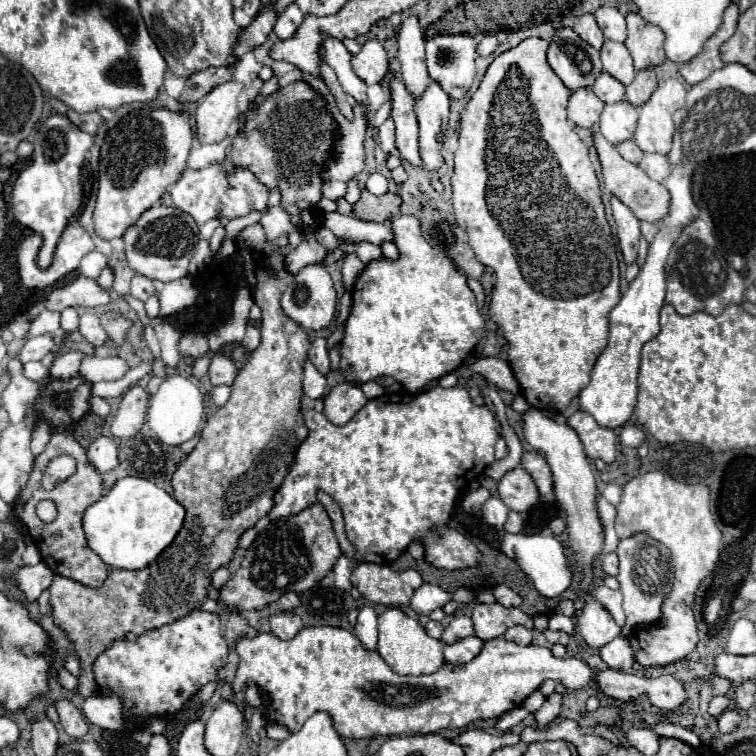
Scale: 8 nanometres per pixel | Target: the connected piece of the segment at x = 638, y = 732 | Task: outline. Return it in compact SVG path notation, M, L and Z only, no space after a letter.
M623 721L621 725L621 731L623 735L627 737L627 741L637 749L641 751L643 755L655 755L657 749L659 749L659 735L651 729L635 729L631 723Z

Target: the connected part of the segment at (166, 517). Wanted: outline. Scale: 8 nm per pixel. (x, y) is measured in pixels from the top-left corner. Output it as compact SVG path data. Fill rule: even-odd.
M123 477L105 497L85 511L83 529L89 547L109 567L137 571L149 567L173 543L183 525L183 517L183 505L167 491L141 477Z

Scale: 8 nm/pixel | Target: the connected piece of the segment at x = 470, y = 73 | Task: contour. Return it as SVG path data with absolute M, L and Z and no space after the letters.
M439 33L439 35L427 39L425 51L427 51L427 67L429 67L431 79L437 79L437 83L441 83L441 87L445 89L445 93L451 99L461 99L475 79L477 37L473 37L469 33L455 33L455 35Z

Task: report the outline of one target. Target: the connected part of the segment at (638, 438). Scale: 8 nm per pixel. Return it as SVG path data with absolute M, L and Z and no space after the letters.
M625 425L623 431L621 431L619 441L621 441L621 445L625 445L625 447L633 447L633 449L637 449L637 447L643 445L643 441L645 441L645 433L643 433L643 429L637 427L637 425Z

